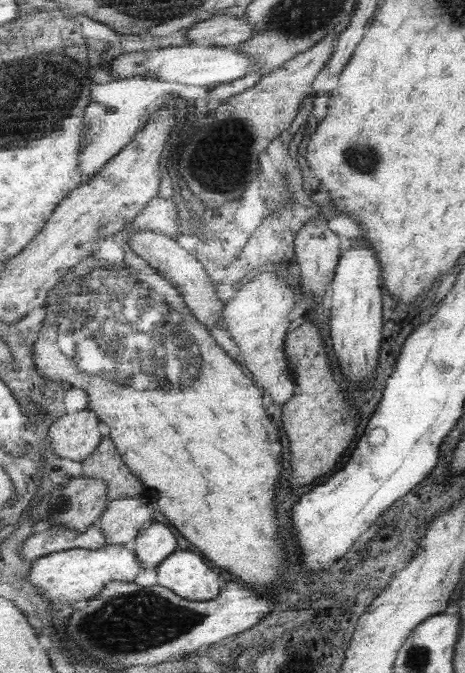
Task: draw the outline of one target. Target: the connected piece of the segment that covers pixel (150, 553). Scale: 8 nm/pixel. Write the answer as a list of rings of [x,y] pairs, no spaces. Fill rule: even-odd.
[[[154,521],[146,530],[139,533],[134,550],[147,568],[156,570],[171,553],[177,550],[177,546],[179,546],[177,536],[171,532],[171,528]]]

